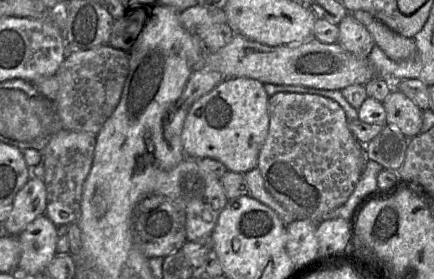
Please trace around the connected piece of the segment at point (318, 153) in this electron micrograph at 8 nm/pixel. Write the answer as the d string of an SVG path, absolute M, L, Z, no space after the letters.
M278 92L269 97L268 111L268 135L257 163L265 188L295 219L322 220L327 213L343 205L354 191L367 161L364 145L350 131L343 108L330 98Z

